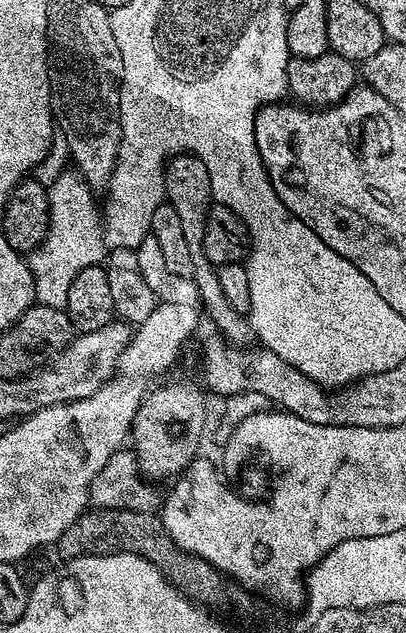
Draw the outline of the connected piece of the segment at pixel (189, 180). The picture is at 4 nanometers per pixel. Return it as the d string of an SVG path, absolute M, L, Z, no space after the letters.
M185 152L169 159L166 163L166 197L165 201L180 216L180 224L184 231L184 240L188 240L188 252L192 256L190 274L194 278L194 286L198 289L198 294L202 297L200 301L204 314L210 317L210 322L215 326L217 333L221 337L234 344L246 344L251 341L252 331L250 323L232 304L228 304L228 299L224 296L223 289L220 288L220 278L216 267L208 260L202 245L204 244L204 232L210 219L210 208L215 205L212 184L208 176L208 168L192 154Z

